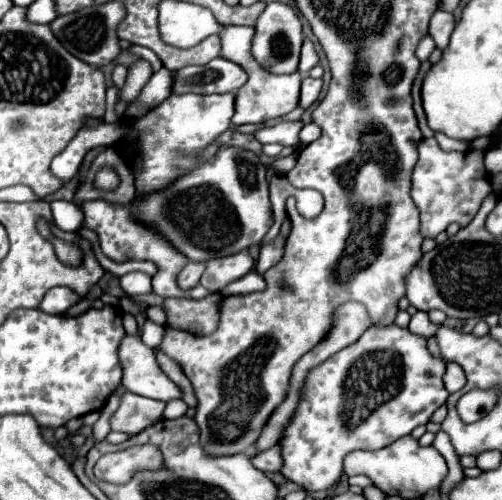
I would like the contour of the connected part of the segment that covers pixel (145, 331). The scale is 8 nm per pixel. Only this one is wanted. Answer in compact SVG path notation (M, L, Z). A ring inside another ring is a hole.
M145 320L143 328L141 328L141 340L149 346L149 348L155 348L155 344L161 340L163 336L163 328L159 324L155 324L153 320Z

